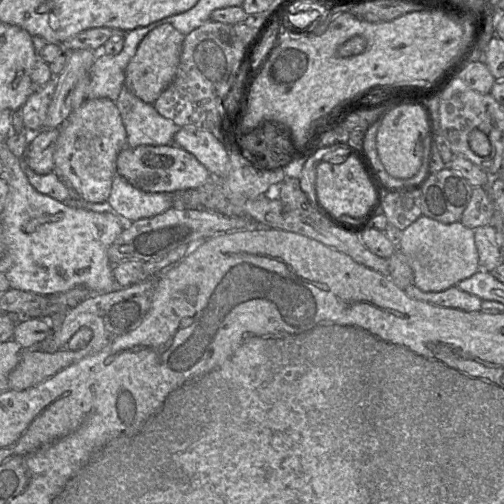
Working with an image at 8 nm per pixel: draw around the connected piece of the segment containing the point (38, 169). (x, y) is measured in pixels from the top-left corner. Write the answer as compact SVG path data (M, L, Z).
M59 128L42 129L31 134L25 161L35 173L44 175L54 171L54 152L58 137Z

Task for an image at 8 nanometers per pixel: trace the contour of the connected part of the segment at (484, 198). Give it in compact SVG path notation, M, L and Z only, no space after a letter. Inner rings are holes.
M473 187L470 200L462 213L460 222L470 229L480 226L494 226L494 203L487 189Z

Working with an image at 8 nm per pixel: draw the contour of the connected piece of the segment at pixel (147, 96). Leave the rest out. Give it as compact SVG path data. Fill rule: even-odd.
M171 24L150 31L125 69L124 87L143 102L153 104L176 76L185 37Z

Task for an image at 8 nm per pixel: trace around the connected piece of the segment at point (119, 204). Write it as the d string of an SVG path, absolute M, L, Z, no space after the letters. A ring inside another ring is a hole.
M116 174L111 193L103 203L104 211L111 211L124 222L149 218L173 208L174 193L145 192L132 186L125 178Z

